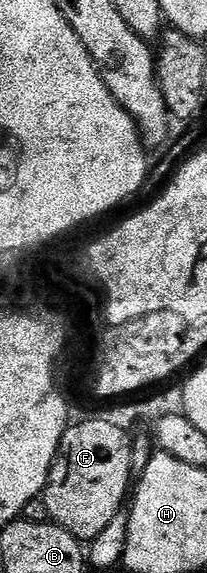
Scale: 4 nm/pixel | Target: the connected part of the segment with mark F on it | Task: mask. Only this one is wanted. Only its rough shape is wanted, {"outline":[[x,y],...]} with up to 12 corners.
{"outline":[[99,417],[64,432],[42,496],[94,540],[125,510],[129,432]]}

